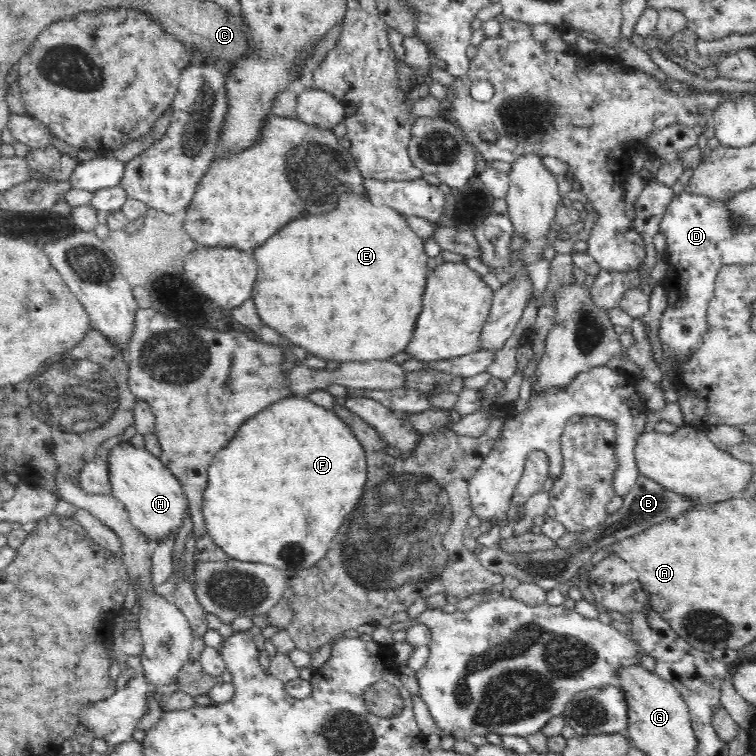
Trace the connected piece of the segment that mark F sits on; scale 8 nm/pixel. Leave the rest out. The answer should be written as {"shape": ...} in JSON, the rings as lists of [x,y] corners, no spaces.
{"shape":[[[307,396],[289,397],[278,400],[258,412],[252,419],[242,424],[234,438],[222,450],[216,453],[207,470],[207,485],[203,492],[201,509],[207,533],[214,542],[229,556],[230,559],[244,562],[270,564],[281,571],[304,570],[318,564],[326,552],[330,550],[332,538],[336,536],[344,516],[358,504],[358,496],[362,496],[362,488],[367,481],[367,458],[362,443],[354,436],[350,427],[346,425],[333,410],[326,409],[310,401]]]}

